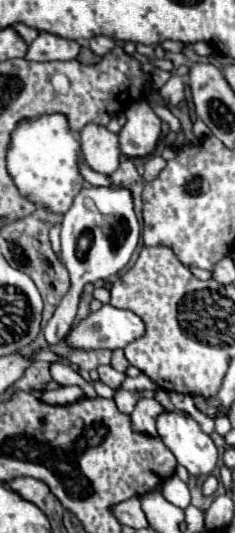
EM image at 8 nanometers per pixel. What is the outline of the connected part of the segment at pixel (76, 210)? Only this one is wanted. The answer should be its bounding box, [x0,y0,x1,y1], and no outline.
[44,184,140,346]

